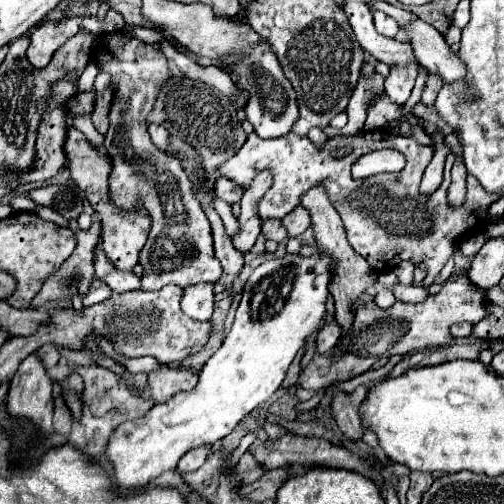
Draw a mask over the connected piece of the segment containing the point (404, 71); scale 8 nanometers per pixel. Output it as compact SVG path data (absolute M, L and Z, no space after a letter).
M417 64L407 66L391 66L389 76L385 78L385 92L395 104L405 104L411 96L413 84L417 78Z

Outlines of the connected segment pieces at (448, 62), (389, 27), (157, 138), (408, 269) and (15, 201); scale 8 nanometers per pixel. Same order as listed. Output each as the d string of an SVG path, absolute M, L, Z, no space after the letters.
M415 20L403 30L413 48L413 56L423 68L435 72L445 82L455 82L465 76L465 64L449 50L443 36L429 22Z
M375 10L375 12L373 12L373 22L375 22L377 32L379 32L379 34L383 34L383 36L393 38L393 36L399 32L399 24L397 24L391 16L387 16L387 14L379 12L379 10Z
M151 124L151 140L153 140L153 144L155 144L157 148L165 150L167 154L171 154L171 152L169 152L169 146L167 146L167 138L169 138L169 132L167 132L165 128L161 128L161 126L157 126L157 124Z
M401 262L397 268L395 268L395 274L397 274L397 278L399 278L399 282L404 285L413 284L413 272L415 270L415 266L411 264L411 262Z
M15 194L15 196L11 196L9 204L17 212L33 212L35 210L35 202L27 194Z

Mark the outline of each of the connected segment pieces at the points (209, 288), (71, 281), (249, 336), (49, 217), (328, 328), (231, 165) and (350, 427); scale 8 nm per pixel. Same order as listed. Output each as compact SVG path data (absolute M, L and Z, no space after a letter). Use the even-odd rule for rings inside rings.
M197 284L185 288L185 296L181 300L181 310L189 318L197 320L209 320L213 314L213 302L215 302L215 284Z
M95 222L87 232L77 230L75 252L69 256L69 260L65 260L61 270L47 280L41 292L33 298L31 308L37 308L47 302L65 308L71 306L71 298L75 294L83 298L89 290L89 284L93 282L93 250L99 246L99 242L101 242L99 222Z
M285 254L283 258L273 258L257 266L245 284L231 332L227 334L219 350L203 366L197 386L193 390L175 394L165 404L155 404L143 418L121 424L121 428L117 428L115 434L111 436L107 446L107 456L115 468L115 478L121 484L121 488L145 486L161 472L173 470L179 458L185 452L189 452L189 448L201 444L215 444L223 440L227 434L233 432L233 428L241 422L241 418L245 418L251 410L267 402L281 386L297 350L315 330L319 330L325 318L329 282L331 282L331 260L319 254L311 258L303 258L299 254Z
M37 205L36 213L39 217L43 218L44 220L53 222L61 227L68 226L68 220L65 220L61 214L55 212L55 210L49 208L48 206Z
M335 318L325 320L319 334L317 334L317 352L322 354L325 350L333 348L337 344L339 336L341 336L341 326L337 324L337 320Z
M369 130L355 136L327 138L327 142L321 148L315 146L307 136L299 136L295 132L269 140L263 140L253 132L249 134L245 146L221 166L221 176L247 188L257 172L265 168L273 172L273 186L259 204L259 214L263 220L287 216L301 204L301 196L309 188L323 186L329 194L333 208L343 218L343 226L351 248L359 256L363 256L373 270L387 272L401 260L421 262L427 266L423 286L429 287L431 282L434 282L435 276L441 272L441 268L445 266L445 262L449 260L449 256L455 252L457 240L467 232L481 230L489 224L487 210L500 198L499 194L486 192L474 176L468 175L466 201L461 206L451 206L447 202L447 190L451 184L453 154L447 156L443 184L433 192L431 198L419 196L419 182L431 158L433 158L433 146L423 146L413 138L395 136L387 130L373 130L373 132ZM345 144L351 144L355 148L353 154L345 158L333 158L329 154ZM381 148L399 150L407 158L407 166L395 174L375 174L369 178L355 180L351 176L351 166L355 164L355 160L359 160L363 154Z
M365 386L357 387L350 394L337 392L335 400L331 404L331 410L337 420L339 430L351 442L359 442L363 438L363 426L359 422L359 406L361 406L361 400L365 399L367 392L368 389Z

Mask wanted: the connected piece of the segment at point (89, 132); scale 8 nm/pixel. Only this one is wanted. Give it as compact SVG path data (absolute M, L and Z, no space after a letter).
M77 116L77 130L81 130L81 132L83 132L91 142L93 142L93 146L103 148L103 136L95 130L95 126L91 124L91 120L89 120L89 118Z

